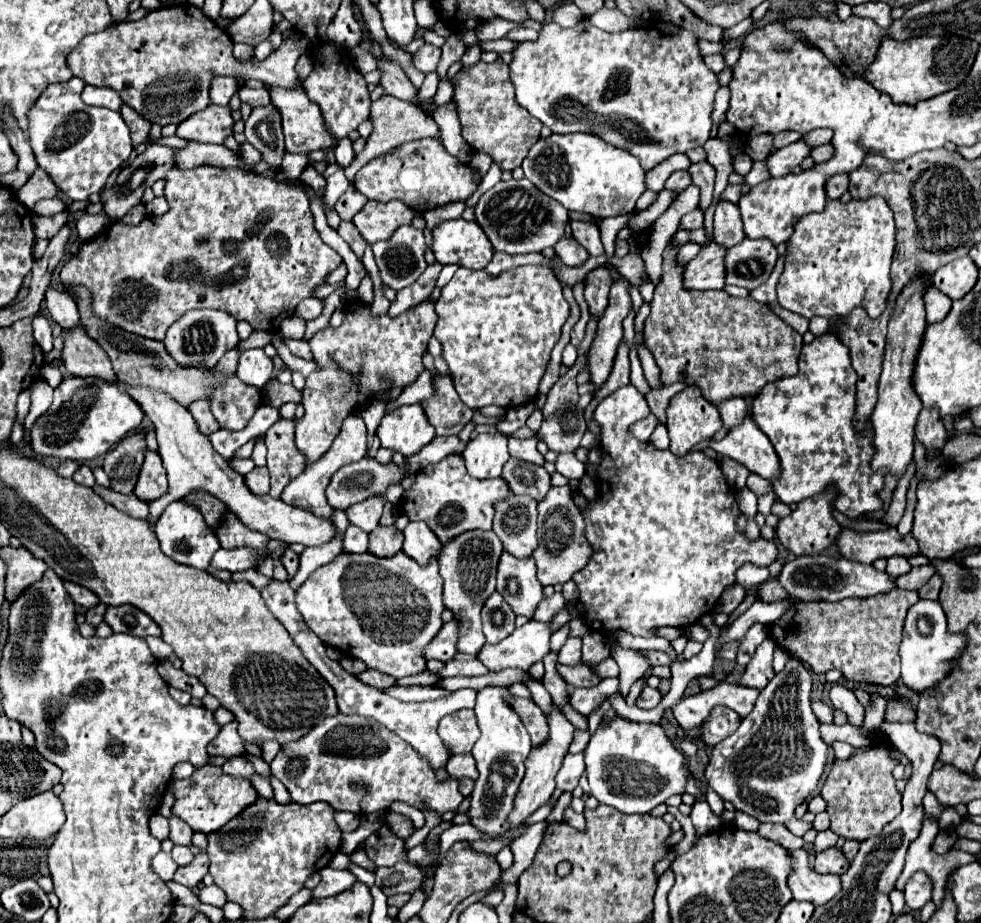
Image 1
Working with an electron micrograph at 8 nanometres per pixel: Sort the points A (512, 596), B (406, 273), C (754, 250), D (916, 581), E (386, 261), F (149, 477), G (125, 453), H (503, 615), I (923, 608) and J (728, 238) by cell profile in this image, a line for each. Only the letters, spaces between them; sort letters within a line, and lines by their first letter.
A
B E
C
D
F
G
H
I
J

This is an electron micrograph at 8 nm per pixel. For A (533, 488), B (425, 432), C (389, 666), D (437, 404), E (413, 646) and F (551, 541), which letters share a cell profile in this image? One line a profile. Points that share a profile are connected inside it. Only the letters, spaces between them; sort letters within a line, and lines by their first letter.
A
B
C E
D
F

